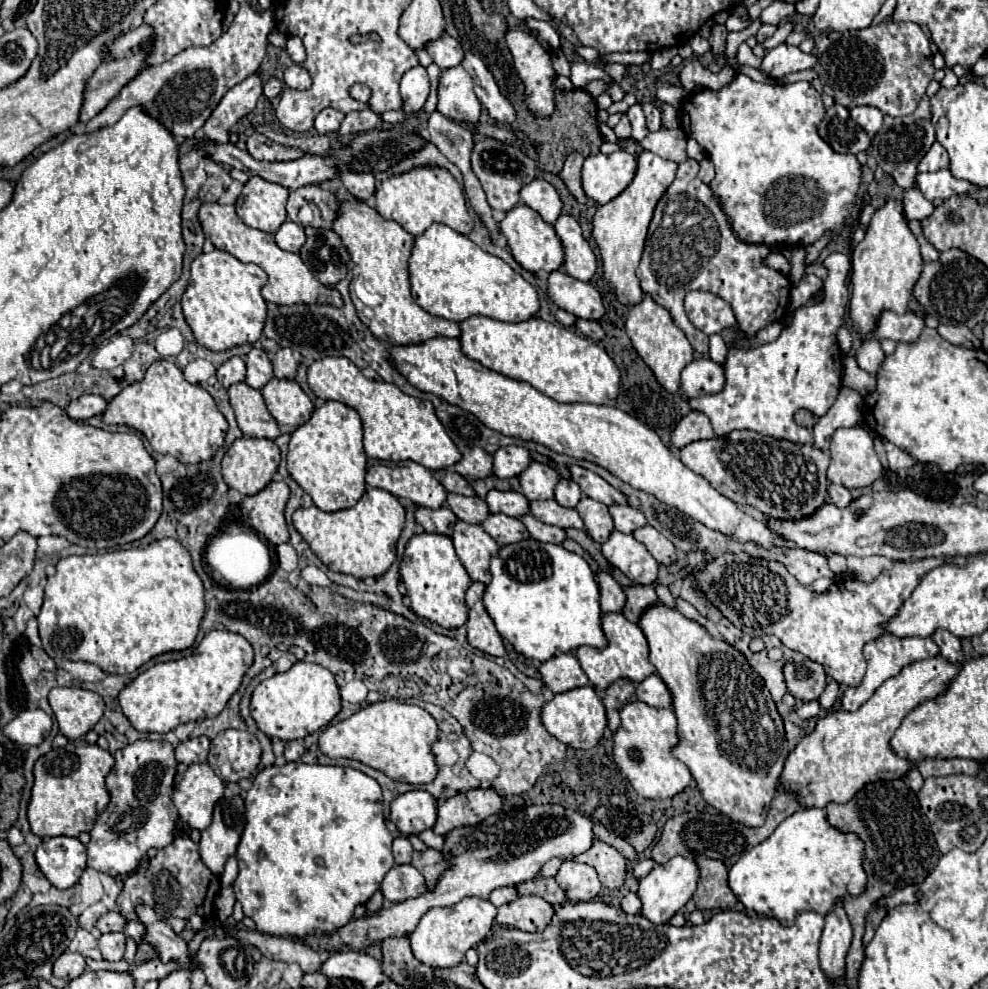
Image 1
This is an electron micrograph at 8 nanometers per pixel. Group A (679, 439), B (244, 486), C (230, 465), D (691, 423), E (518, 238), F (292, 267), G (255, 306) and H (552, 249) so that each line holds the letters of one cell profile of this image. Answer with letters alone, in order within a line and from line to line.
A D
B C
E H
F
G

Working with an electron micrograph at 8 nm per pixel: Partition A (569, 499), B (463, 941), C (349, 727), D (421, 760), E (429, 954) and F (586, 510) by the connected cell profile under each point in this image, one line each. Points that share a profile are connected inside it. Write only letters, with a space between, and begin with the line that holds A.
A
B E
C D
F

